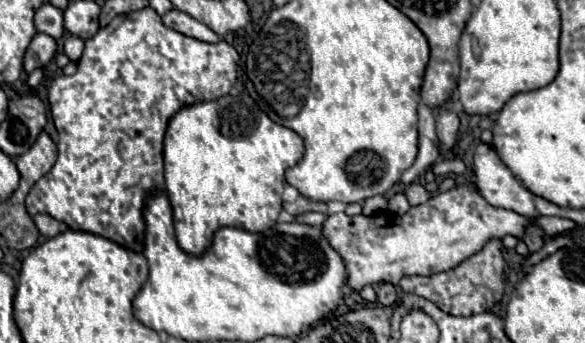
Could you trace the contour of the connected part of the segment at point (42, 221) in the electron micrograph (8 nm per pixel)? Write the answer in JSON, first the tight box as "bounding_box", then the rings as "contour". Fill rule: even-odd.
{"bounding_box":[33,214,63,238],"contour":[[[39,214],[39,216],[35,216],[33,220],[35,220],[35,226],[39,228],[39,232],[41,232],[45,238],[53,238],[53,236],[57,236],[57,234],[63,232],[61,222],[55,220],[55,218],[51,218],[51,216],[47,216],[47,214]]]}

